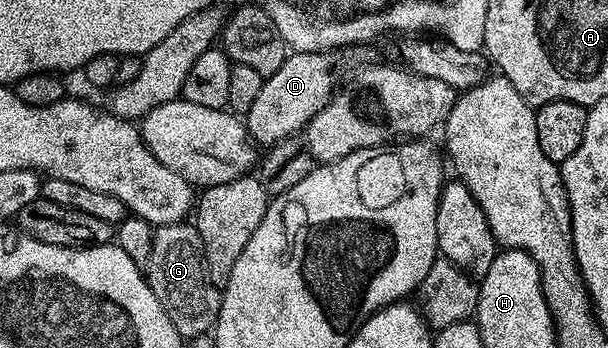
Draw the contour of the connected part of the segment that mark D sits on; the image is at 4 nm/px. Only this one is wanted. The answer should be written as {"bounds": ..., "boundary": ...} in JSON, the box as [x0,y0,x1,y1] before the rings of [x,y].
{"bounds":[244,53,336,148],"boundary":[[[291,53],[284,64],[280,64],[280,68],[272,72],[272,76],[262,80],[262,87],[252,108],[248,108],[244,115],[246,133],[259,147],[269,148],[275,142],[301,135],[312,116],[316,116],[320,108],[329,104],[336,93],[334,70],[330,67],[329,60],[325,53]]]}

